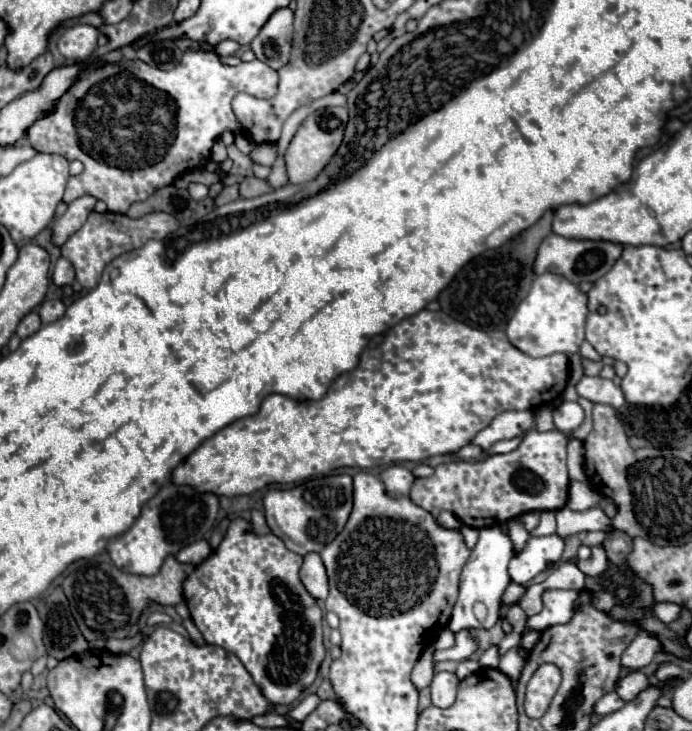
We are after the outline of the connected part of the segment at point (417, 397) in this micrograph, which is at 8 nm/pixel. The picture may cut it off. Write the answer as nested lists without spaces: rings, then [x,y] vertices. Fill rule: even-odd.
[[[423,309],[385,333],[377,349],[365,349],[359,365],[333,381],[321,401],[297,401],[269,395],[259,413],[243,417],[209,437],[175,471],[175,485],[191,485],[215,495],[249,495],[271,483],[299,483],[307,477],[327,475],[339,467],[371,469],[401,461],[421,461],[433,455],[457,453],[473,441],[503,411],[525,411],[551,405],[569,379],[569,355],[531,357],[513,347],[505,331],[473,329],[443,311]]]

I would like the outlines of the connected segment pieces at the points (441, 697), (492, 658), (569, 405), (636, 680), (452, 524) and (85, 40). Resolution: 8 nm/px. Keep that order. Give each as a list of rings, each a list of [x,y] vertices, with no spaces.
[[[449,671],[435,673],[435,677],[431,681],[433,705],[451,707],[455,701],[455,695],[457,695],[457,685],[459,685],[459,679],[455,673],[449,673]]]
[[[489,647],[483,655],[481,655],[481,659],[479,659],[479,665],[483,667],[483,669],[495,669],[497,665],[499,665],[499,657],[497,657],[497,647]]]
[[[563,401],[553,413],[553,423],[555,423],[557,431],[561,431],[565,435],[573,433],[583,423],[581,405],[575,403],[575,401]]]
[[[629,671],[619,683],[617,683],[617,693],[623,701],[633,701],[641,691],[649,687],[649,677],[641,671]]]
[[[443,511],[443,513],[437,517],[437,521],[439,521],[439,525],[441,525],[441,527],[455,529],[455,531],[459,531],[459,529],[461,529],[461,523],[459,523],[459,519],[455,519],[455,515],[451,515],[449,511]]]
[[[75,25],[61,33],[57,49],[67,59],[87,59],[97,47],[97,29],[91,25]]]

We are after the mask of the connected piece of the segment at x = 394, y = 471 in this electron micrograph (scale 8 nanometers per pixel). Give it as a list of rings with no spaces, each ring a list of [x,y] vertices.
[[[391,465],[381,471],[381,481],[385,485],[387,495],[403,497],[403,495],[409,495],[409,489],[411,489],[415,477],[403,465]]]

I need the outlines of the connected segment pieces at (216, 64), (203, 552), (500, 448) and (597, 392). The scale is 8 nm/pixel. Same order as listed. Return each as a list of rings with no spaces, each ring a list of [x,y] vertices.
[[[185,51],[182,61],[171,70],[149,67],[139,59],[111,63],[83,71],[67,93],[57,99],[53,111],[39,117],[29,127],[27,135],[35,151],[57,153],[69,161],[83,161],[85,171],[71,177],[67,183],[63,197],[65,203],[71,203],[83,195],[93,195],[105,201],[109,211],[125,213],[131,203],[149,199],[157,189],[171,185],[183,171],[205,167],[211,157],[211,147],[223,131],[241,131],[231,109],[231,99],[237,93],[273,97],[277,93],[277,83],[277,71],[267,67],[263,61],[253,59],[231,67],[223,65],[219,55],[213,51]]]
[[[195,541],[187,547],[183,547],[183,551],[179,551],[175,557],[179,559],[179,563],[191,563],[191,565],[199,565],[207,555],[211,553],[211,547],[207,541]]]
[[[519,435],[519,437],[515,437],[515,439],[511,439],[511,441],[499,441],[499,443],[495,443],[489,451],[487,451],[487,455],[499,455],[499,453],[509,453],[509,451],[513,451],[519,443],[521,443],[521,439],[523,439],[523,435]]]
[[[581,377],[581,381],[577,383],[575,389],[577,389],[579,397],[585,397],[593,403],[611,405],[615,409],[625,405],[623,391],[619,387],[615,387],[613,381],[607,381],[607,379],[601,379],[601,377]]]

